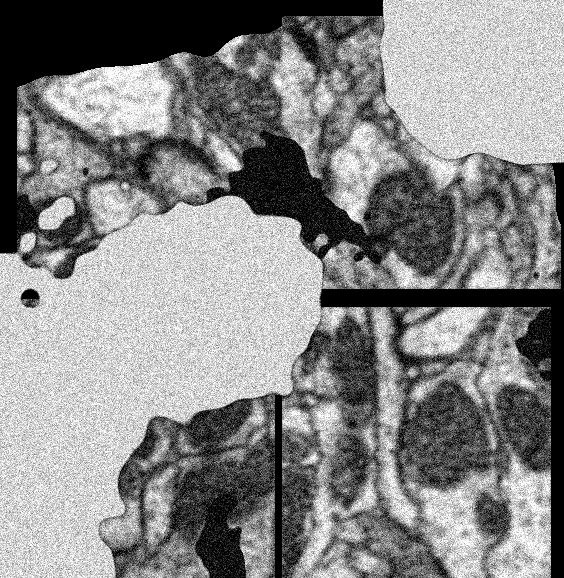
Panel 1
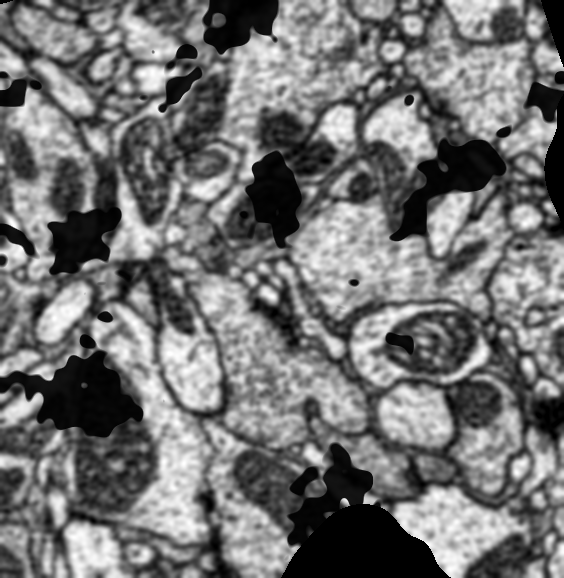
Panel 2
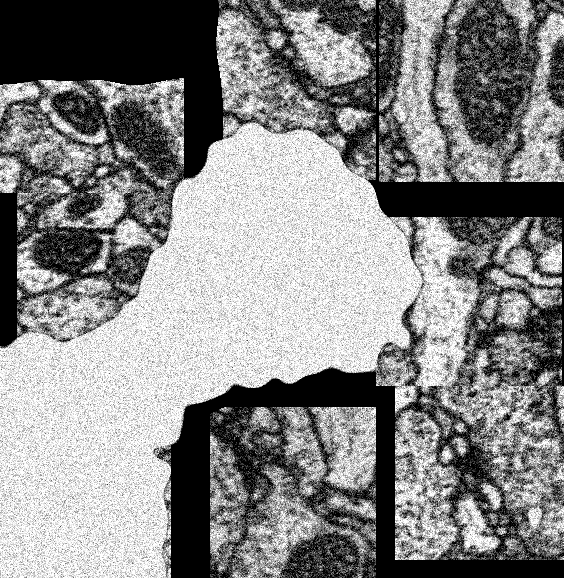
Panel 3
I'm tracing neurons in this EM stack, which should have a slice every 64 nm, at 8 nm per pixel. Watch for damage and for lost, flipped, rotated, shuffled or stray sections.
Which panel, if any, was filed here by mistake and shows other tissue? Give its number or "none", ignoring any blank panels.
none

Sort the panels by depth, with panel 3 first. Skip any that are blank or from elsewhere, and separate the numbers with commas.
3, 2, 1

